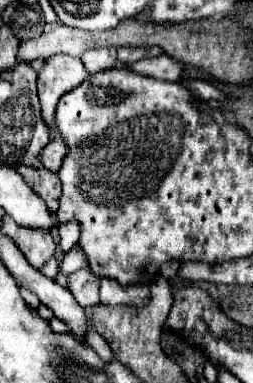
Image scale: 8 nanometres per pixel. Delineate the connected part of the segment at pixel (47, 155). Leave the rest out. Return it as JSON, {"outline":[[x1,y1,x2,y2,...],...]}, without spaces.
{"outline":[[53,134,53,138,49,140,49,144,41,150,41,162,47,170,57,172,61,168,61,158,65,156,65,142,61,138,61,134]]}

